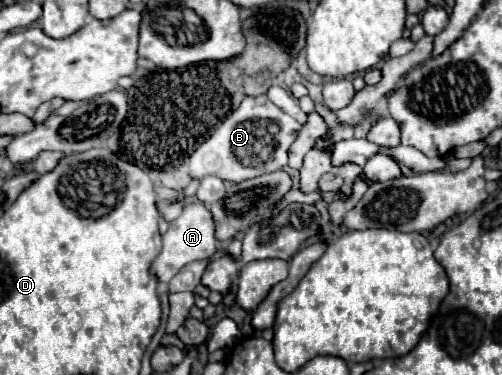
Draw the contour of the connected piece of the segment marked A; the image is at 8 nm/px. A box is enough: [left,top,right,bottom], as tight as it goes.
[151,202,219,282]

